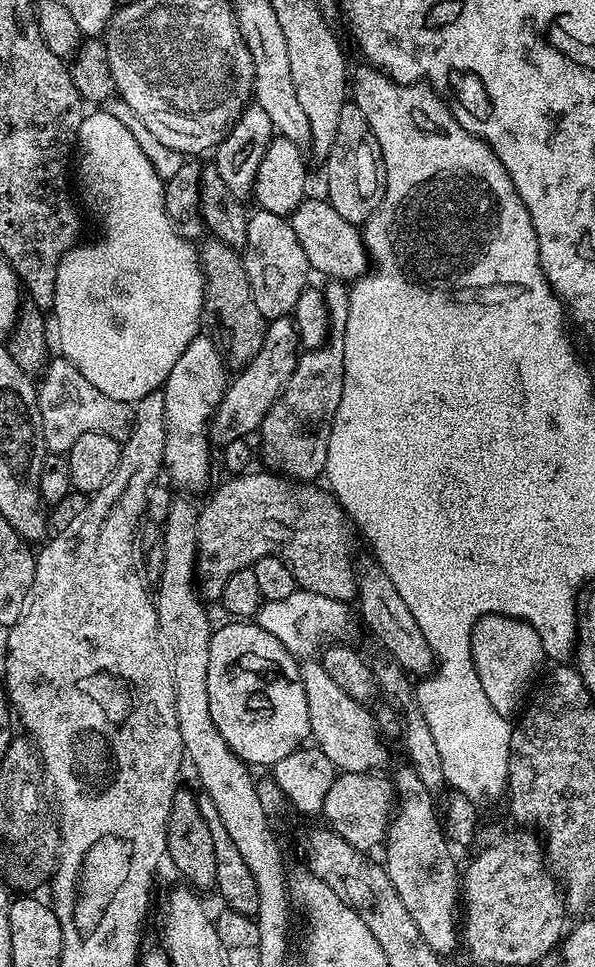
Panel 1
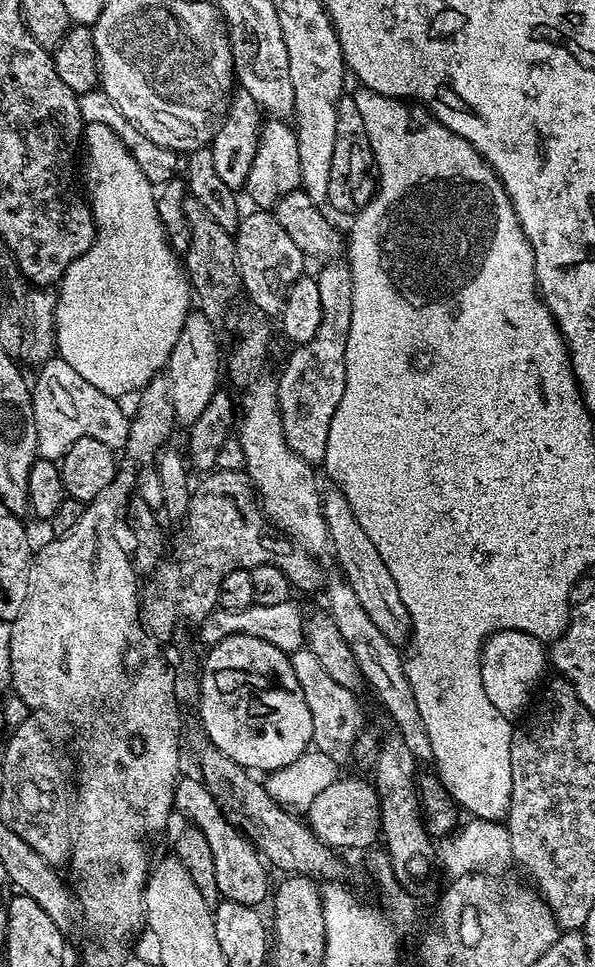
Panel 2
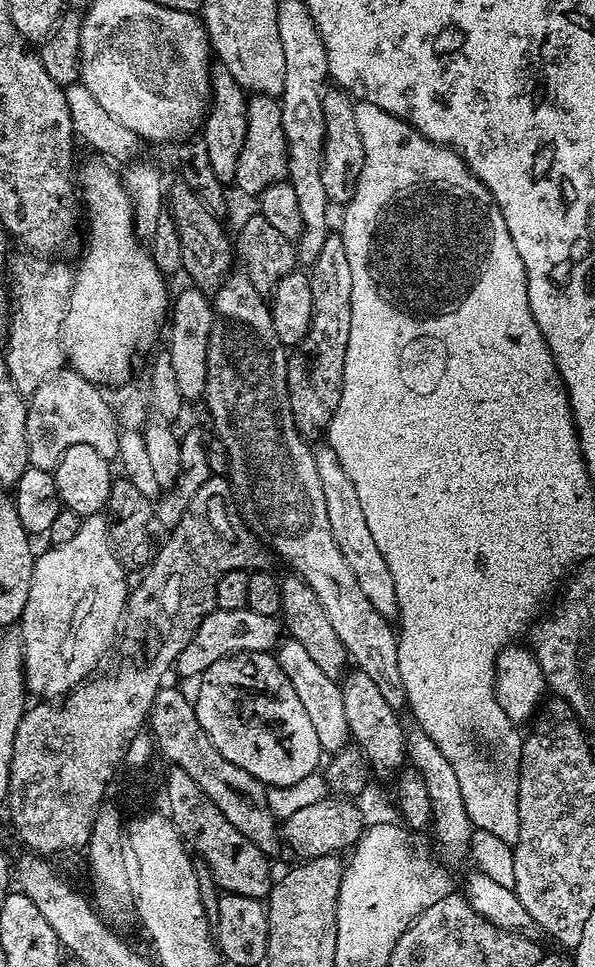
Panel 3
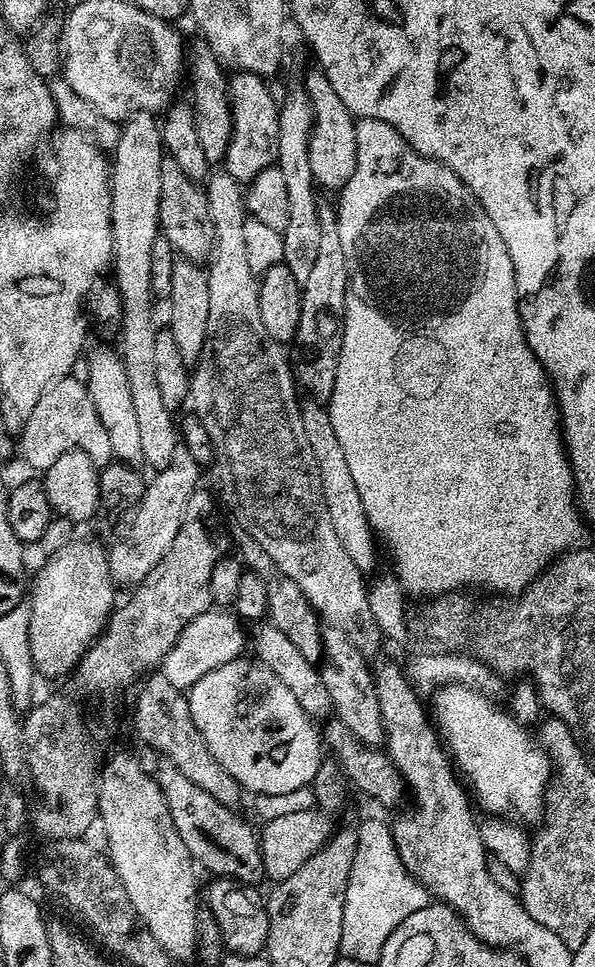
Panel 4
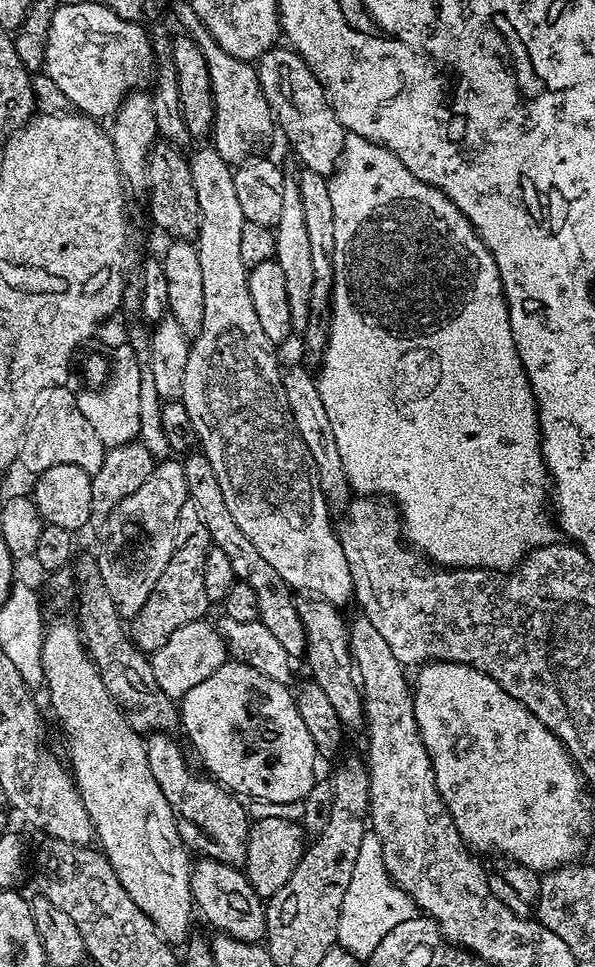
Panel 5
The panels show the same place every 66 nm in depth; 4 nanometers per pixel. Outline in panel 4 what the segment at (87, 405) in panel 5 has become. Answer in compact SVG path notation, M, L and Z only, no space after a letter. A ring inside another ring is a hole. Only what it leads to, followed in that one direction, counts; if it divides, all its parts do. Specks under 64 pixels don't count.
M91 346L87 349L88 374L86 387L90 394L91 401L94 402L98 416L102 419L102 424L106 432L110 435L110 444L113 457L119 462L132 467L139 467L144 464L142 454L142 441L139 435L139 423L135 418L134 402L130 395L129 379L126 378L124 363L119 355L106 346Z

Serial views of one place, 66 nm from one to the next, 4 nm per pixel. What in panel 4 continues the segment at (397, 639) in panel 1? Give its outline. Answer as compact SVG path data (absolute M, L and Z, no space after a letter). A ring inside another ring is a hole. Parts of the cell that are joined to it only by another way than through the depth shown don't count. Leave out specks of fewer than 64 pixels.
M320 402L301 403L302 430L306 430L306 438L310 442L310 450L314 450L314 462L318 462L318 474L322 482L322 498L326 502L326 514L330 514L330 526L334 526L334 534L338 534L338 542L342 542L342 550L350 554L354 566L362 573L371 573L376 564L377 537L370 522L366 518L366 510L362 510L362 498L358 494L358 486L354 486L354 478L350 475L350 466L346 462L346 453L338 443L338 434L334 434L334 422L330 422L327 407Z

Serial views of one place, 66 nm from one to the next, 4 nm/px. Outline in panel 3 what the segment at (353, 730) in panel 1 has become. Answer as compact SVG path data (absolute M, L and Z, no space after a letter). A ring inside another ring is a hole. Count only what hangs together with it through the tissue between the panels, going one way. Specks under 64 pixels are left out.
M291 638L281 639L274 652L278 666L282 666L282 674L290 678L290 686L294 686L294 694L302 701L306 715L314 726L314 734L318 734L318 742L325 753L333 754L339 751L350 740L346 709L342 706L340 684L330 674L325 674L310 658L310 653L302 646L302 642Z

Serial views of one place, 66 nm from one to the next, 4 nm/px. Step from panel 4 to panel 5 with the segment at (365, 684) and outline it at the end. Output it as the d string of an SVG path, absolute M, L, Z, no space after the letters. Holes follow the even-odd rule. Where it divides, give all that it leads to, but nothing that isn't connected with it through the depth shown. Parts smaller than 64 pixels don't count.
M304 598L296 605L298 614L304 623L306 646L304 656L308 660L310 678L326 693L326 699L334 706L341 725L356 728L365 723L364 696L360 692L360 681L356 675L356 664L352 660L352 651L348 645L348 624L340 617L341 609L337 605L319 598Z

